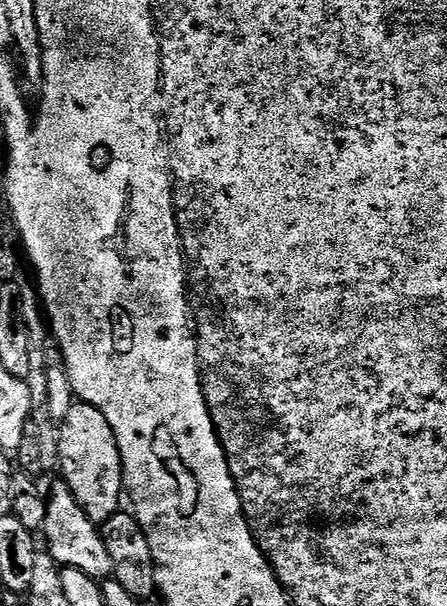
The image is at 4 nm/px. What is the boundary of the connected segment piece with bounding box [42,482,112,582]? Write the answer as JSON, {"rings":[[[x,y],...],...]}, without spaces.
{"rings":[[[57,482],[46,496],[46,522],[42,529],[42,536],[48,539],[47,555],[52,556],[57,564],[65,568],[82,570],[82,574],[90,574],[90,578],[105,581],[111,577],[112,563],[110,554],[100,537],[100,530],[96,523],[89,518],[82,506],[74,498],[67,484]]]}

